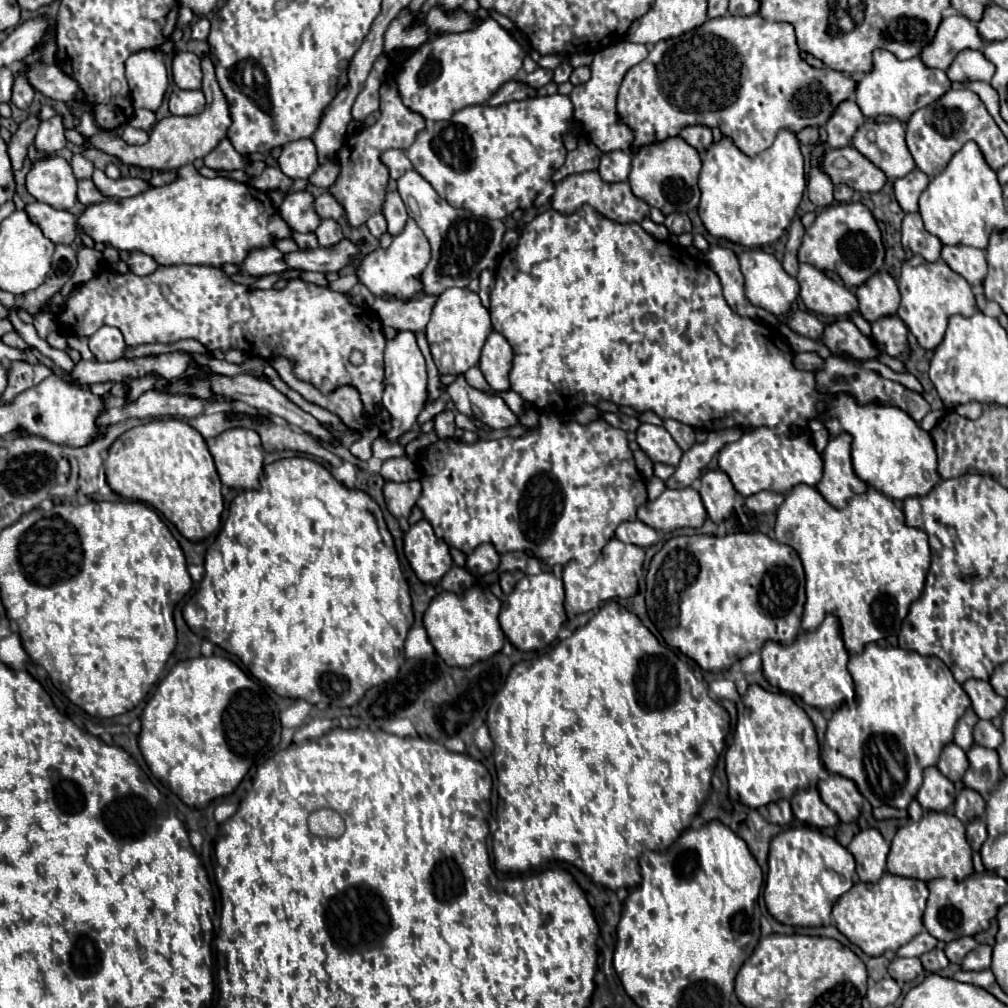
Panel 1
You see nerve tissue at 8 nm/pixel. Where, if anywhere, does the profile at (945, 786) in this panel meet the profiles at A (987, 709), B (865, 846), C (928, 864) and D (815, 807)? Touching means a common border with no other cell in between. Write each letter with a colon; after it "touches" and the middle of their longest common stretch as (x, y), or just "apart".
A: apart
B: apart
C: touches (936, 810)
D: apart

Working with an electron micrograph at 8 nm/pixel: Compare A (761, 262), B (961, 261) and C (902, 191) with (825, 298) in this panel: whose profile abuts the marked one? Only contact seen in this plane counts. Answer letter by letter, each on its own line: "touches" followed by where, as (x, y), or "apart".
A: touches (798, 287)
B: apart
C: apart

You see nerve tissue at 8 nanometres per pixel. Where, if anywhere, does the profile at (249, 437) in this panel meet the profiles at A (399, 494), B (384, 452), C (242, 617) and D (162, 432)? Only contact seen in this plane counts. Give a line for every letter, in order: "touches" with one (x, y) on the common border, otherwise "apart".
A: apart
B: apart
C: touches (258, 480)
D: touches (215, 466)

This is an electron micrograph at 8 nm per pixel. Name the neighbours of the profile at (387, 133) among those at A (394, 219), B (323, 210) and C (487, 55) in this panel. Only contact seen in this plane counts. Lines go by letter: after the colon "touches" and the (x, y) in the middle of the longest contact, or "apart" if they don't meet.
A: touches (383, 200)
B: touches (338, 200)
C: touches (406, 103)

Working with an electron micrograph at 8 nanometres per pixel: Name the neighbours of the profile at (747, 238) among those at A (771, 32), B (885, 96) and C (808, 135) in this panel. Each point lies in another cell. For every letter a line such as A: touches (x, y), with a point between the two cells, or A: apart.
A: touches (760, 151)
B: apart
C: touches (797, 138)

